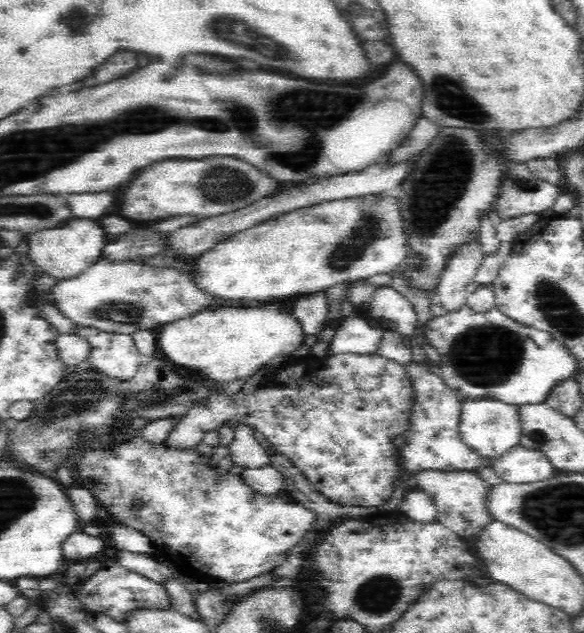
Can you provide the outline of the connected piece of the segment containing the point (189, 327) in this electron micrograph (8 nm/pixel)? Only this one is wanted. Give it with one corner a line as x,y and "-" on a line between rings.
289,299
267,300
259,302
257,306
215,308
211,312
203,311
187,320
163,326
157,332
161,356
169,357
189,371
200,372
209,383
225,381
231,385
246,381
273,358
298,353
301,348
305,348
305,338
308,335
294,315

